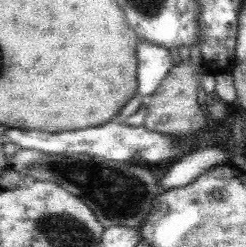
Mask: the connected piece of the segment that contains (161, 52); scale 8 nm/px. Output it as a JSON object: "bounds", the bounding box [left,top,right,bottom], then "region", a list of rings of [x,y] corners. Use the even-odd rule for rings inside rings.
{"bounds":[136,37,174,96],"region":[[[138,37],[136,46],[136,93],[149,96],[158,88],[161,79],[173,68],[174,62],[167,47]]]}

